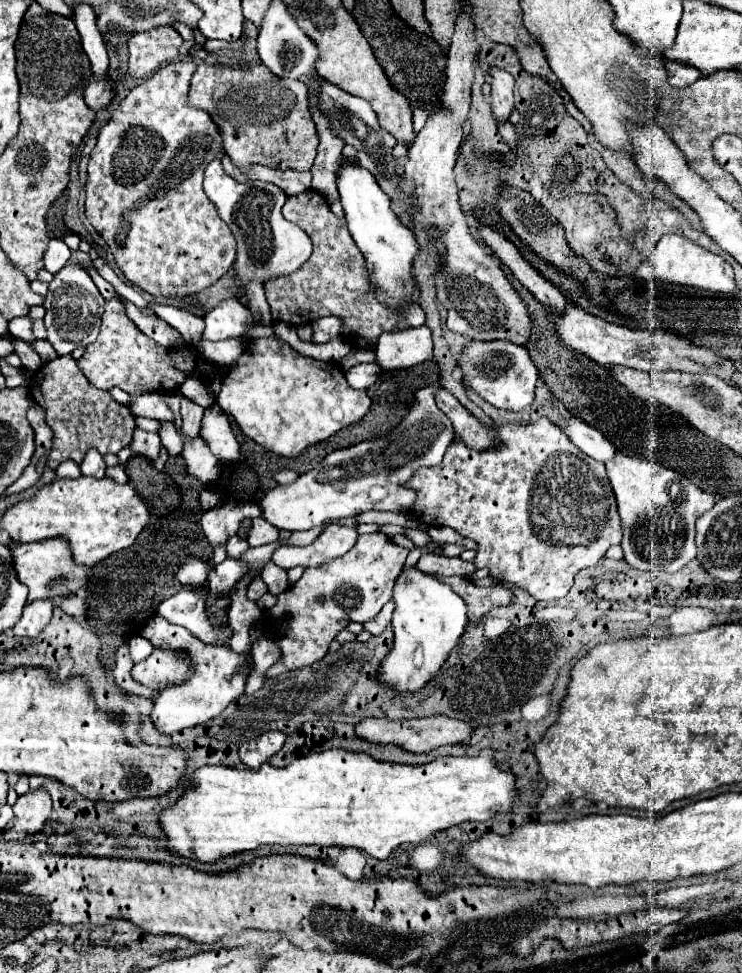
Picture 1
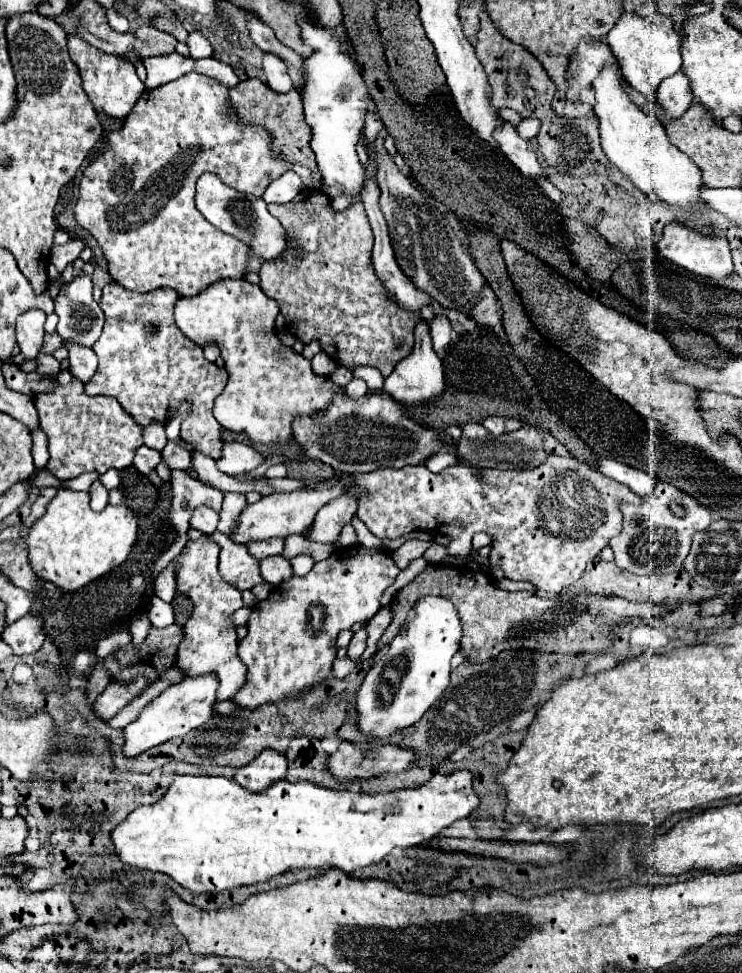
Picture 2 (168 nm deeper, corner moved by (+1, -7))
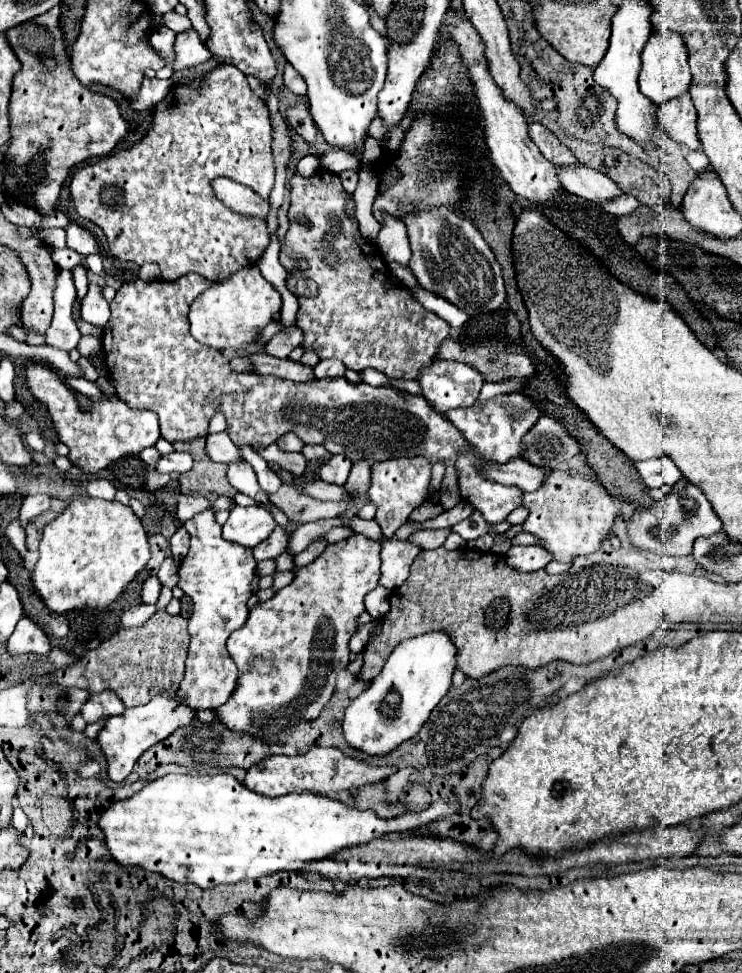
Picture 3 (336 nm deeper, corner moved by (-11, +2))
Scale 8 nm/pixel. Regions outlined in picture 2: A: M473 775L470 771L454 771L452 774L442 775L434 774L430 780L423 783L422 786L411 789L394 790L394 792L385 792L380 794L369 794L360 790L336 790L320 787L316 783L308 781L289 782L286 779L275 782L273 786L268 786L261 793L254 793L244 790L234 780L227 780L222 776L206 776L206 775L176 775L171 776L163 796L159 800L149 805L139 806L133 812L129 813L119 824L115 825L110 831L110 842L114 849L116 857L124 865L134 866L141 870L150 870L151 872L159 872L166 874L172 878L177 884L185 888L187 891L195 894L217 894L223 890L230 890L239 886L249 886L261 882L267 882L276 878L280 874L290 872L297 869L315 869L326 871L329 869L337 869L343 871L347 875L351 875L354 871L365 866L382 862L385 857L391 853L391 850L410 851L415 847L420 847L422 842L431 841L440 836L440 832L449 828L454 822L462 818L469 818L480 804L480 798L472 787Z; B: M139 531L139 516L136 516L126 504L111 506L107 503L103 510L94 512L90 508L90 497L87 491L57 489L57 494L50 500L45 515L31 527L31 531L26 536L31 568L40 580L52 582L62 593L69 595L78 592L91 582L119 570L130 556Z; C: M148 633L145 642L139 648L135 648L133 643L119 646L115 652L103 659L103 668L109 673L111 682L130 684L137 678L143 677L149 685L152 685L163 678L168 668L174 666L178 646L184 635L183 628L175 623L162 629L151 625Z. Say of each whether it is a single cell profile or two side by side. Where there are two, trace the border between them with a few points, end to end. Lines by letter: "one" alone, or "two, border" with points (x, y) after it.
A: one
B: one
C: one

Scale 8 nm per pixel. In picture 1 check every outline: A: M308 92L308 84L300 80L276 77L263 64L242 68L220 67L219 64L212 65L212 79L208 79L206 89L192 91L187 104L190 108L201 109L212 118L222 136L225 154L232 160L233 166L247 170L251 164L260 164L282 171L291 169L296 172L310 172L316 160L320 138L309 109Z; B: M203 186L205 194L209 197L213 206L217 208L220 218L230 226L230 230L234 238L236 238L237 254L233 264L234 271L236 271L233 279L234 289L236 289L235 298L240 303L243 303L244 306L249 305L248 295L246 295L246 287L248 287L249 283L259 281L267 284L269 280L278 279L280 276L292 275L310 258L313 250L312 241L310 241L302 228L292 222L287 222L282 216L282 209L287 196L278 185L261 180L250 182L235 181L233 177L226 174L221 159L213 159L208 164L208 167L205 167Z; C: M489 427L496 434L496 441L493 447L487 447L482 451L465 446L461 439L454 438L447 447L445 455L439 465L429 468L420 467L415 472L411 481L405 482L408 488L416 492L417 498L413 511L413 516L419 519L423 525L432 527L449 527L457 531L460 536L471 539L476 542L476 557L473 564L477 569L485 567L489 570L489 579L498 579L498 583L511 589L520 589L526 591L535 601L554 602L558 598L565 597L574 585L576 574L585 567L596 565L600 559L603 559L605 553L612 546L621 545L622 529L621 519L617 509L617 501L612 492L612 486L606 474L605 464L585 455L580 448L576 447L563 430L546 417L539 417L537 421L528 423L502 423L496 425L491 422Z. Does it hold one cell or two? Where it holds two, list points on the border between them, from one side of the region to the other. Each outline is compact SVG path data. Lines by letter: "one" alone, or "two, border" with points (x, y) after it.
A: one
B: one
C: one

